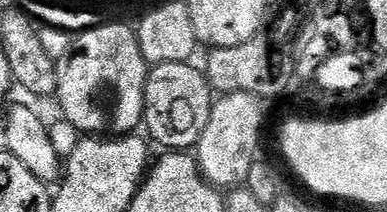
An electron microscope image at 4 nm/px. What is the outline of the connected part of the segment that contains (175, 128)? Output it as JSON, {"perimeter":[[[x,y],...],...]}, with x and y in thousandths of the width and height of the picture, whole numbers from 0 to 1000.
{"perimeter":[[[488,292],[411,302],[388,325],[375,382],[372,608],[385,608],[382,646],[398,675],[426,689],[437,717],[478,717],[506,693],[519,656],[525,604],[550,524],[556,429],[537,368],[517,325]]]}

